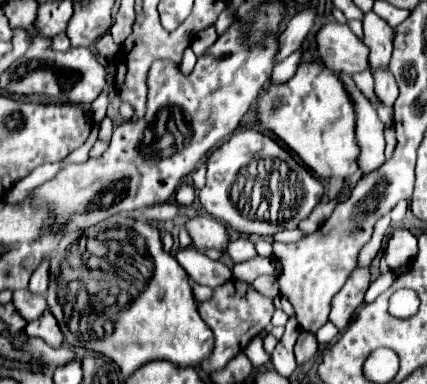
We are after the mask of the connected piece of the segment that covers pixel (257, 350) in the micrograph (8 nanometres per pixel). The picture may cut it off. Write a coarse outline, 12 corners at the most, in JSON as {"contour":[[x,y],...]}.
{"contour":[[255,336],[245,354],[255,368],[271,362],[263,344],[263,336]]}

